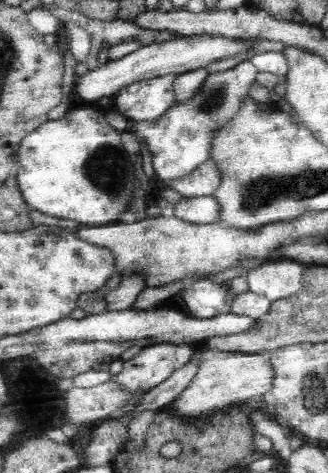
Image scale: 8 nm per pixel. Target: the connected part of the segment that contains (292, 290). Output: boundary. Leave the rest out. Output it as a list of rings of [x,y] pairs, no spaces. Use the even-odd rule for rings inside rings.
[[[293,259],[268,260],[247,272],[252,293],[262,295],[274,303],[296,294],[303,285],[305,264]]]

